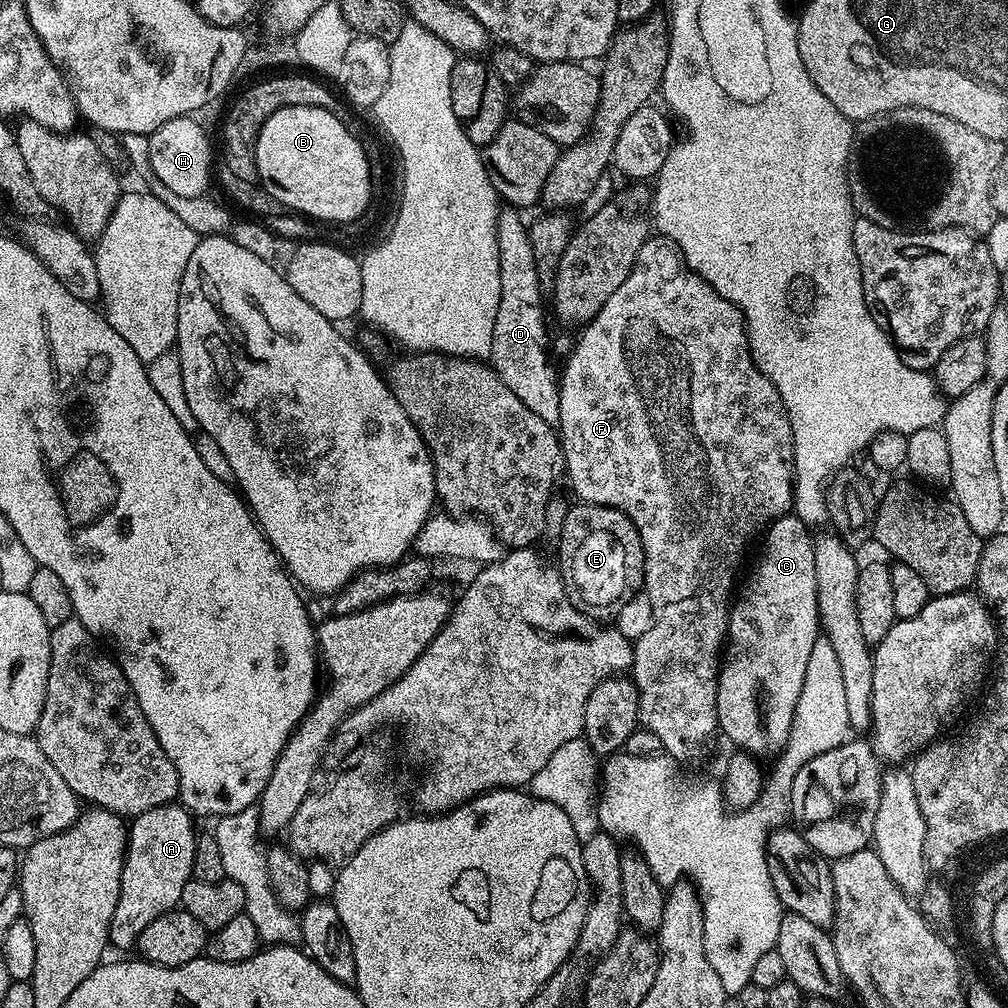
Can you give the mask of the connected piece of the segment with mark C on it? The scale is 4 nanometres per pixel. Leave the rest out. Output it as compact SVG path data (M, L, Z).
M794 514L780 516L772 521L766 529L763 537L764 549L760 552L760 561L752 568L752 573L748 576L748 581L744 584L744 589L739 589L734 603L728 613L728 634L726 637L726 659L720 665L720 674L716 678L716 723L721 733L725 732L734 743L737 749L751 754L757 758L764 756L779 757L788 745L788 731L792 729L794 714L798 706L798 698L802 694L802 686L806 682L806 662L810 662L810 650L814 650L814 642L821 635L820 611L818 610L818 594L816 593L816 575L814 574L814 536L809 525L804 524Z

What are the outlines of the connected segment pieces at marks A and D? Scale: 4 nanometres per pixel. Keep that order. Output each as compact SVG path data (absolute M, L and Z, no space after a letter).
M173 802L154 806L131 821L128 830L128 855L122 870L122 886L114 918L110 918L109 945L116 948L137 947L142 930L163 912L171 912L182 898L182 886L192 879L194 846L198 829L192 825L193 813L183 804Z
M504 206L496 218L502 290L498 314L494 318L490 364L504 385L514 390L517 398L538 414L538 418L556 422L560 419L560 382L557 365L556 368L552 365L552 356L548 353L548 324L544 321L546 292L540 289L542 277L534 258L534 246L528 237L529 225L524 225L520 216L523 215L517 209Z

